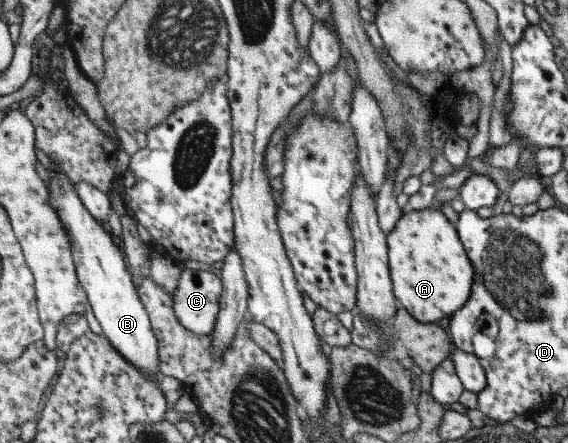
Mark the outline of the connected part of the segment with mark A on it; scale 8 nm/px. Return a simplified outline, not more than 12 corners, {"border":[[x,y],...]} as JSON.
{"border":[[408,209],[387,235],[397,306],[451,317],[473,269],[454,224]]}

